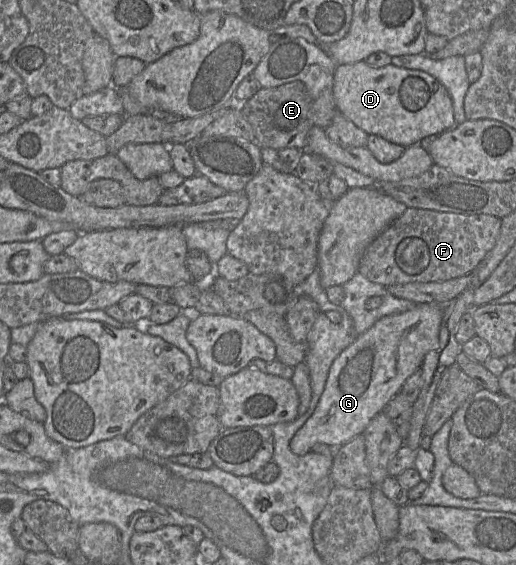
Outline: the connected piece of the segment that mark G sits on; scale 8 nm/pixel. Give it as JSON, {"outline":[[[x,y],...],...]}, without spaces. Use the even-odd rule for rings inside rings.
{"outline":[[[422,303],[405,312],[384,316],[346,347],[331,364],[325,388],[313,414],[291,439],[291,452],[303,456],[317,443],[326,444],[335,450],[363,434],[371,420],[401,391],[406,379],[421,369],[426,354],[438,348],[443,305]]]}

